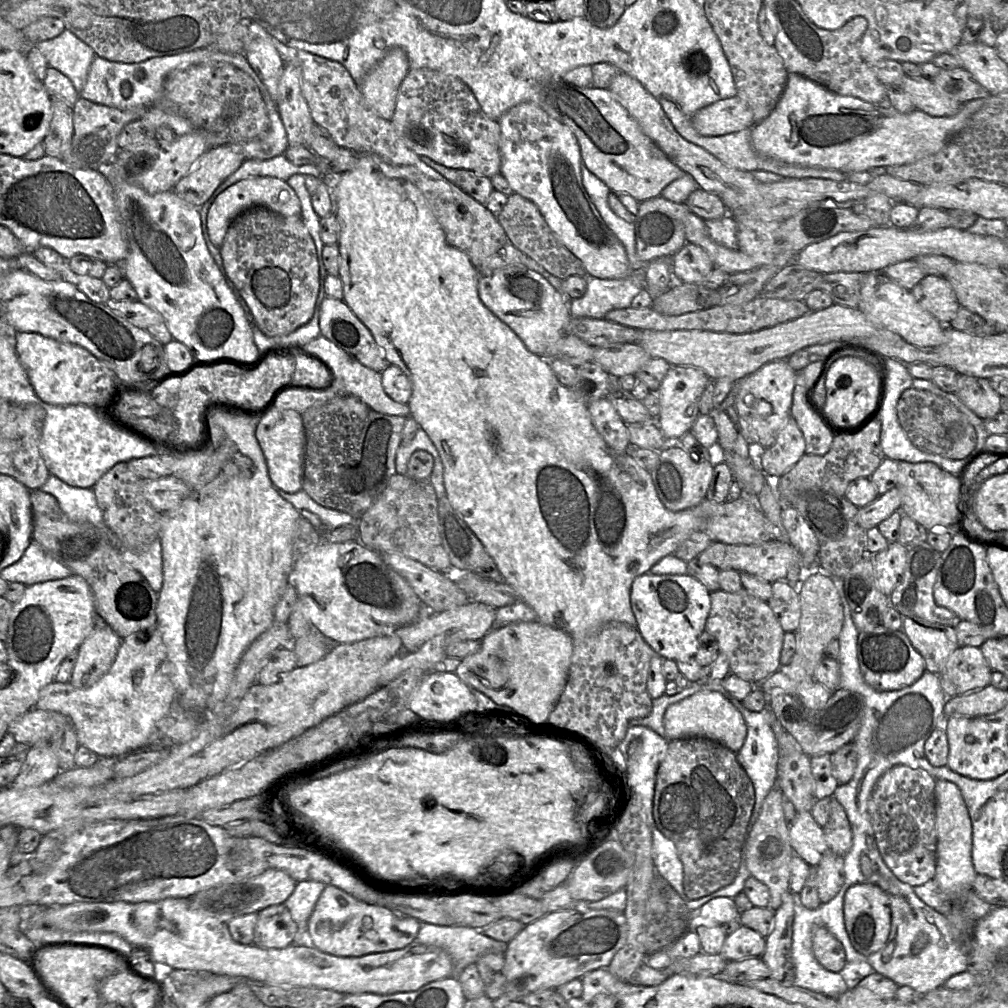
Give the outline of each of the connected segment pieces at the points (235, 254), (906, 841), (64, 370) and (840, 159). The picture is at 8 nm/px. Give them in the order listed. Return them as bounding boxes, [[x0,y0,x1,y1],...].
[[221,206,320,336],[868,765,935,887],[13,332,128,408],[751,73,988,174]]

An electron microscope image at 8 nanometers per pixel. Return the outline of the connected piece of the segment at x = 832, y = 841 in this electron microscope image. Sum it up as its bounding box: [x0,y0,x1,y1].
[823,796,852,857]

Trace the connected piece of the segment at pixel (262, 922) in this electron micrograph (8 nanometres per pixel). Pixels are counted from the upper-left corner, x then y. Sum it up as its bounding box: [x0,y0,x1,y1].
[253,904,298,949]

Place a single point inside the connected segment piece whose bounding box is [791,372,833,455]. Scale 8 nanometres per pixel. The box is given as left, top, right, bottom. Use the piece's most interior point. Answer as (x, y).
(818, 439)

